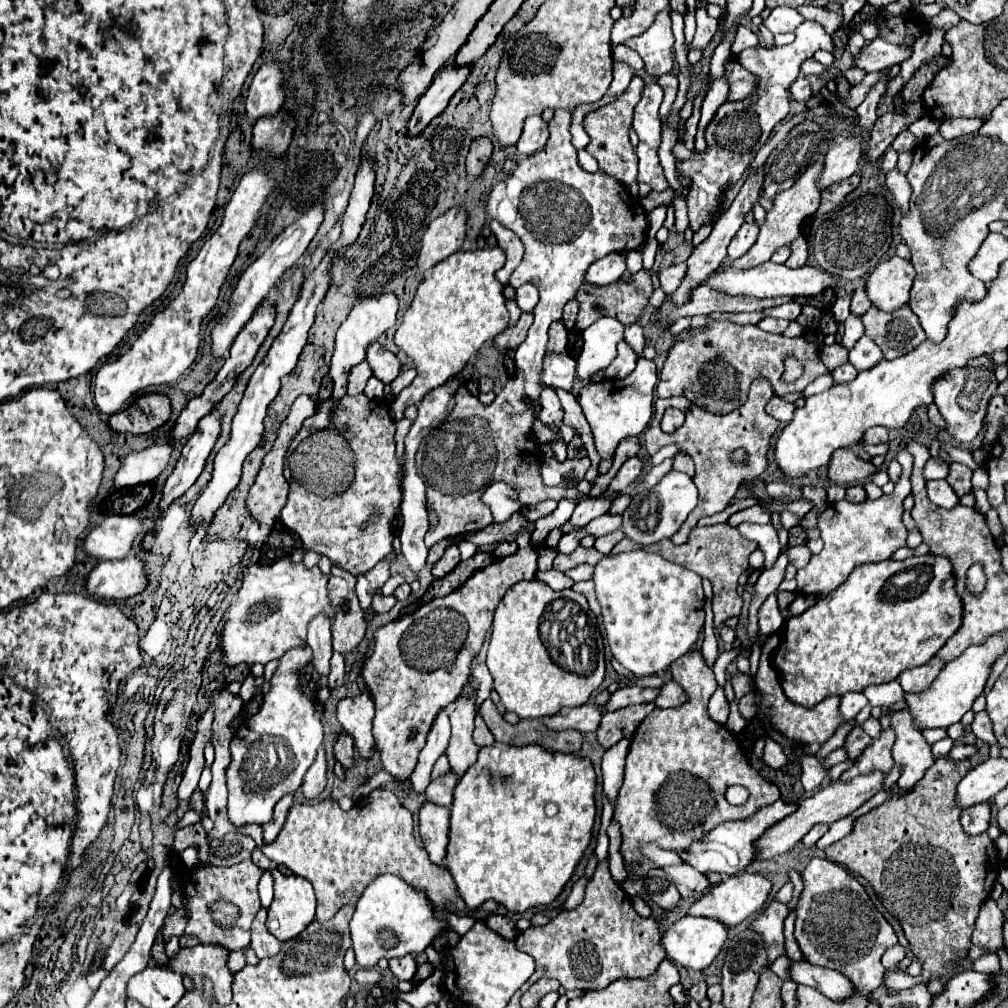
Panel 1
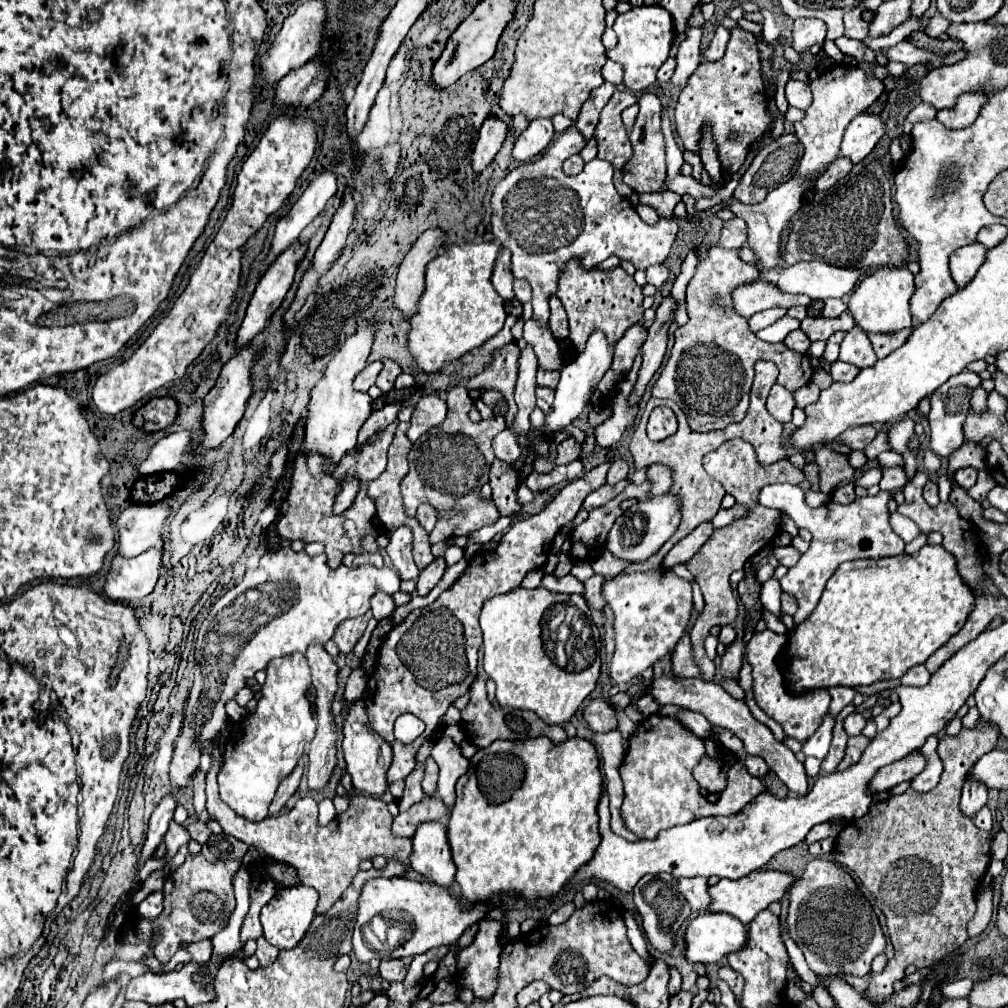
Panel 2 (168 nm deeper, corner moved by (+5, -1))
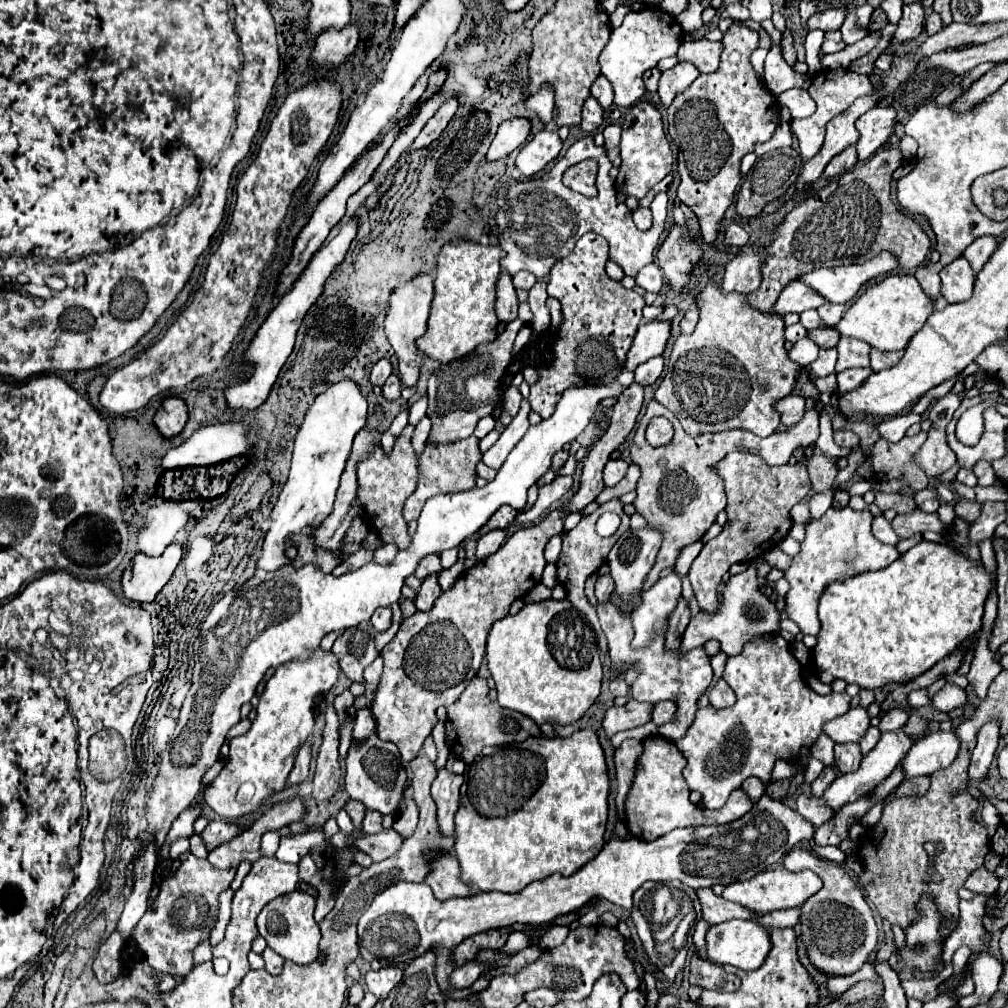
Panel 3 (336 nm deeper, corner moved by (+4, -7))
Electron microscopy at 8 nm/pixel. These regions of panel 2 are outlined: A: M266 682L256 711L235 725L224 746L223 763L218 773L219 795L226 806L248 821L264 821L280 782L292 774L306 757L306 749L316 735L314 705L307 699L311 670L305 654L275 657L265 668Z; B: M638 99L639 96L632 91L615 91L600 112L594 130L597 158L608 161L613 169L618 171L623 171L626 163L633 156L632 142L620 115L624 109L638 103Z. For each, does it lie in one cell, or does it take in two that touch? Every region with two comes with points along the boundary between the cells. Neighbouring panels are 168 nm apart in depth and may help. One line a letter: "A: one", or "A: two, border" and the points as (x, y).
A: one
B: one

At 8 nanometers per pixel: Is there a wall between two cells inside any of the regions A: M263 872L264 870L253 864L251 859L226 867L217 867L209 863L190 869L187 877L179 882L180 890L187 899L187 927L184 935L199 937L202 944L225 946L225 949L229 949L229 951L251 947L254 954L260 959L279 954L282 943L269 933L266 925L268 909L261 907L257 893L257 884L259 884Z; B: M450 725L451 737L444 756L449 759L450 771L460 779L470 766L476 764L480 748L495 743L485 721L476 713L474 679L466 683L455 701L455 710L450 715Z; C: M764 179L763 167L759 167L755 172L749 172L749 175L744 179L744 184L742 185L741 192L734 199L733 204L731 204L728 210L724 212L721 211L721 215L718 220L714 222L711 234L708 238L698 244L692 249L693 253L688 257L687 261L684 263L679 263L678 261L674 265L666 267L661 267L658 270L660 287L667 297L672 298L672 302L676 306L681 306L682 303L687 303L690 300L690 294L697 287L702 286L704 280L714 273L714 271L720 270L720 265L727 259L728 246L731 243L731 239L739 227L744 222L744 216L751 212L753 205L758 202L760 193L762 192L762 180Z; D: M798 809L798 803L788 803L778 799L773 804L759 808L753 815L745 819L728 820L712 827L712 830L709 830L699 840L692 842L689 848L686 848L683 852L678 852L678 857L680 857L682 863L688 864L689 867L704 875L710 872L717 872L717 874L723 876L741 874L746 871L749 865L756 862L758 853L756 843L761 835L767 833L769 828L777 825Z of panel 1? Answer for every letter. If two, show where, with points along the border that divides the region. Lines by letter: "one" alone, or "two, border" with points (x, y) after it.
A: two, border (261, 907), (254, 914), (250, 924), (249, 946)
B: two, border (477, 714), (473, 718), (471, 736), (480, 747)
C: two, border (686, 262), (684, 278), (670, 296)
D: one

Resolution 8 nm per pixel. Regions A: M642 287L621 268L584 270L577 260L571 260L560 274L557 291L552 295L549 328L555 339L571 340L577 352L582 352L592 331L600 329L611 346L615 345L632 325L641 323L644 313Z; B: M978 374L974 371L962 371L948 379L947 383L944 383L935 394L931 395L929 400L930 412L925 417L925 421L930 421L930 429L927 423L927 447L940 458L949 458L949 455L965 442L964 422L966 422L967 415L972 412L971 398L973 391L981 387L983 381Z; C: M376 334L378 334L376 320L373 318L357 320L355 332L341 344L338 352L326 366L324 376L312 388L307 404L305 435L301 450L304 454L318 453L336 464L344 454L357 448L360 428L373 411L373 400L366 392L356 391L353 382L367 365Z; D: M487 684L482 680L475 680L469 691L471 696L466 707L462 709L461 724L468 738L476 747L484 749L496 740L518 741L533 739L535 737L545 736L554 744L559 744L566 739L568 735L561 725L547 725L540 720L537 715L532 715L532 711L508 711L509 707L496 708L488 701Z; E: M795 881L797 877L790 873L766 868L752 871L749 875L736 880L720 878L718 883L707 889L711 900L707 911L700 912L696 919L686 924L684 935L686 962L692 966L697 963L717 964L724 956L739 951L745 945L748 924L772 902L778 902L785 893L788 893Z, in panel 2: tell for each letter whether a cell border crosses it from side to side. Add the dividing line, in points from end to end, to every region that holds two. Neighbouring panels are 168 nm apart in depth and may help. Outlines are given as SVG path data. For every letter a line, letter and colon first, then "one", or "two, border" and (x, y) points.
A: two, border (555, 294), (567, 316), (569, 337)
B: one
C: one
D: one
E: two, border (707, 911), (726, 912), (735, 916), (746, 926)

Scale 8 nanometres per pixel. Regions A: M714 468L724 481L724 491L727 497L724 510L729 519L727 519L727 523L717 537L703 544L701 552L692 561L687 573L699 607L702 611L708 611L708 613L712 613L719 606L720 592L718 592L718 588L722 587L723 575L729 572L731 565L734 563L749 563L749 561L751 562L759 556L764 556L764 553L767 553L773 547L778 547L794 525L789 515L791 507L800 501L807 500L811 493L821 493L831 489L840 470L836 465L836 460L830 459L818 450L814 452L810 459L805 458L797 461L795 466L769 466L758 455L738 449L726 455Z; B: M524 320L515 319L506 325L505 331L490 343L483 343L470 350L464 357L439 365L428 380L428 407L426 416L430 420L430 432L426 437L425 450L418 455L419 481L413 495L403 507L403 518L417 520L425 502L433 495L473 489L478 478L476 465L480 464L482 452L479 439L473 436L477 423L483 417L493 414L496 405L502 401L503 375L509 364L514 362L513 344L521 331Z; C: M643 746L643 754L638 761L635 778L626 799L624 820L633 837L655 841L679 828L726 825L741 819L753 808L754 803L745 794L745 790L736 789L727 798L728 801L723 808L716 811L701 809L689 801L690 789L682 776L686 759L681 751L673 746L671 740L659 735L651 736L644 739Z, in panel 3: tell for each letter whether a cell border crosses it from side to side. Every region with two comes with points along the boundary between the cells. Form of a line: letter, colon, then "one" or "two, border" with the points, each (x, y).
A: two, border (808, 459), (806, 468), (812, 492)
B: two, border (472, 436), (467, 436), (454, 443), (426, 444)
C: one

